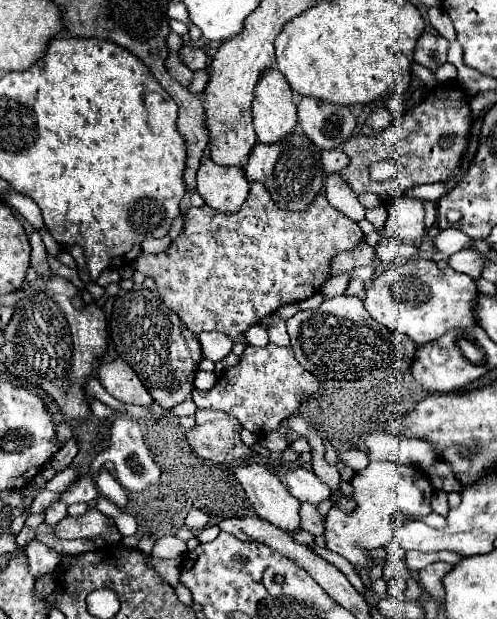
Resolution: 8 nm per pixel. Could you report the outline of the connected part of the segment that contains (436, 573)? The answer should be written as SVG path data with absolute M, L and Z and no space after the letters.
M431 563L425 569L421 569L419 583L421 583L421 587L425 589L425 593L429 597L433 597L437 601L443 601L445 593L443 593L443 587L437 585L437 583L441 583L441 579L443 579L443 575L447 571L451 571L451 565L449 563Z

